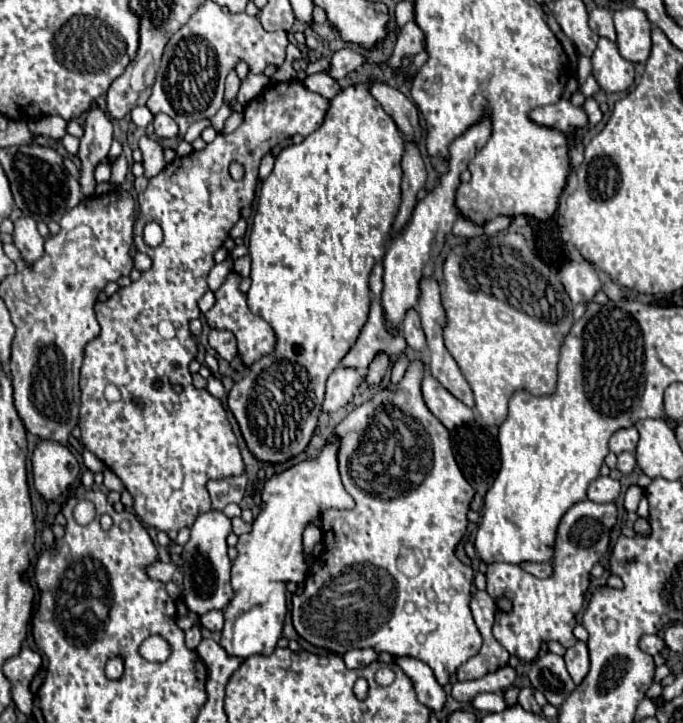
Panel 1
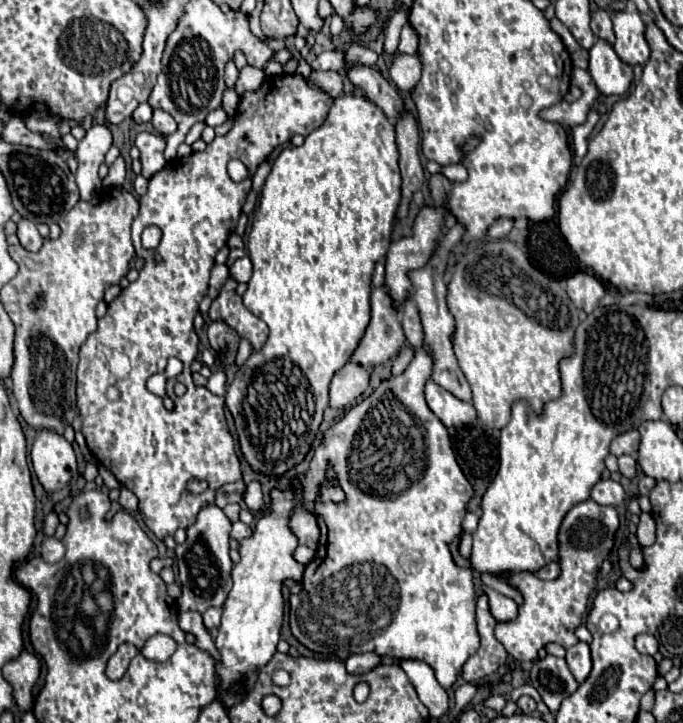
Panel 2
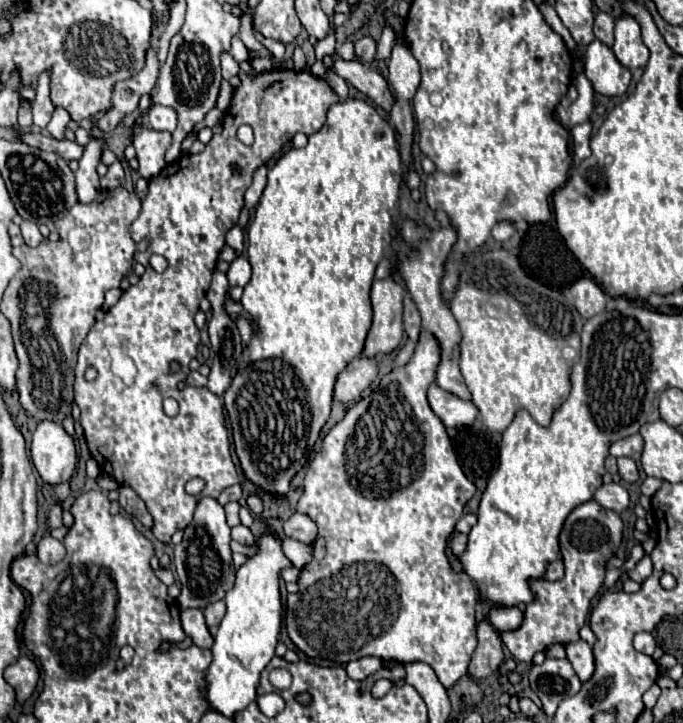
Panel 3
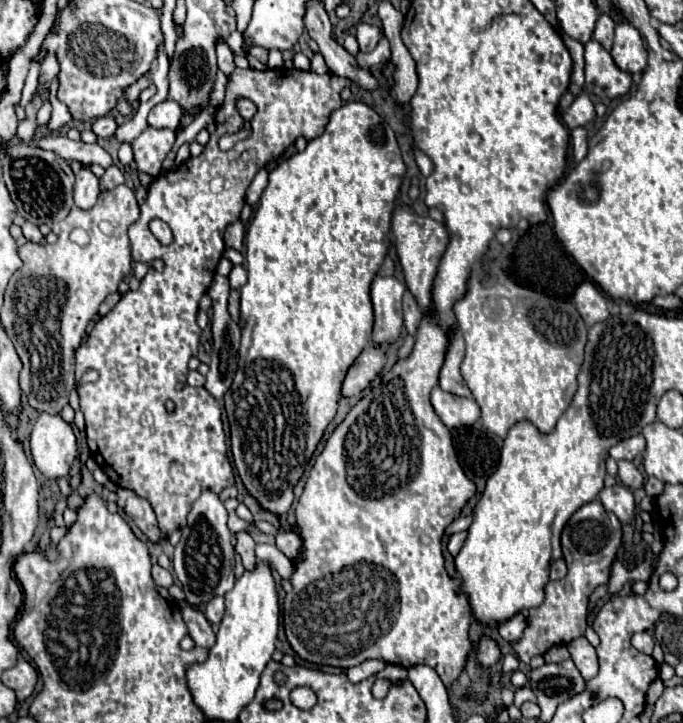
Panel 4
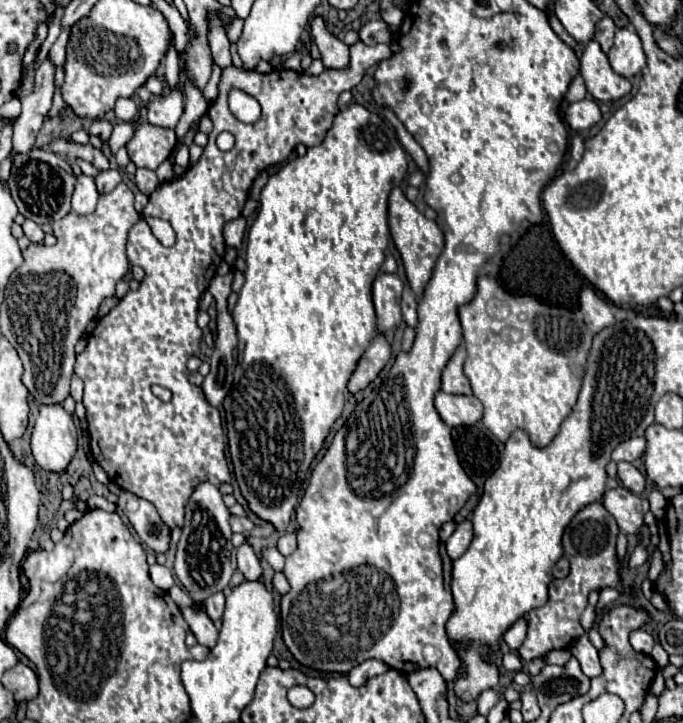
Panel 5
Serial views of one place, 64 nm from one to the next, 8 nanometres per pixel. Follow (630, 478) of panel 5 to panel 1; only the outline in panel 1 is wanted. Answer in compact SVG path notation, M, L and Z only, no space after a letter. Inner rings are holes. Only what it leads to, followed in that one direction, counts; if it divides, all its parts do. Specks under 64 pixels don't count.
M620 452L618 454L618 470L622 474L630 474L634 466L636 466L636 460L634 460L634 454L632 452Z

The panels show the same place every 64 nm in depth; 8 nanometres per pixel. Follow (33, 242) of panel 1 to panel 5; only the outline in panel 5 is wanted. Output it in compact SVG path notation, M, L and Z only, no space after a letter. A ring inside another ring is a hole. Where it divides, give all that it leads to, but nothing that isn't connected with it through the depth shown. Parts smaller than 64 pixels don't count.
M26 220L22 224L22 228L24 228L24 234L30 238L30 242L44 242L44 232L42 232L42 228L36 222Z

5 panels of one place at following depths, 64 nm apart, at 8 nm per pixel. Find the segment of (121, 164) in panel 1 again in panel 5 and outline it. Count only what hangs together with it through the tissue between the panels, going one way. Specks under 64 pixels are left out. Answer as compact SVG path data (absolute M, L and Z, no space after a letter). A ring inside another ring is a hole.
M110 168L106 172L100 172L98 174L98 192L100 194L112 192L120 182L122 182L122 174L118 170L114 170L114 168Z

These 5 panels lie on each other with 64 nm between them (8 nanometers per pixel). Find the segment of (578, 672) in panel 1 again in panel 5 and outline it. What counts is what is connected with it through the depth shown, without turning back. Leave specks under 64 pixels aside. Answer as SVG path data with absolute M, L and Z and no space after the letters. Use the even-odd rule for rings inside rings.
M580 636L568 650L580 662L580 668L588 678L600 676L602 666L600 666L600 660L598 660L598 650L590 644L588 636Z

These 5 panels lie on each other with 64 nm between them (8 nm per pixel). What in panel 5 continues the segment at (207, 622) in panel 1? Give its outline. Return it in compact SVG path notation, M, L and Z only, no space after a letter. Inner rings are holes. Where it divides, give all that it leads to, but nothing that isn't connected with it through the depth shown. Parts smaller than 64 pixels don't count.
M214 594L210 596L206 602L204 602L204 608L206 608L206 614L210 616L210 620L220 620L222 614L224 614L224 594Z

